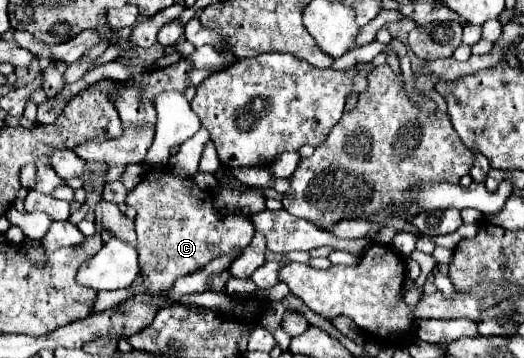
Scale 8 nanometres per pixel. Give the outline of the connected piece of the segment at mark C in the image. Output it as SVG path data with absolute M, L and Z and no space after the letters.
M167 166L151 168L141 184L127 194L125 202L137 210L139 264L143 266L143 284L151 294L165 294L175 284L175 278L201 270L219 254L231 254L231 250L241 252L255 234L247 216L221 218L207 190L199 188L191 178L175 176Z

